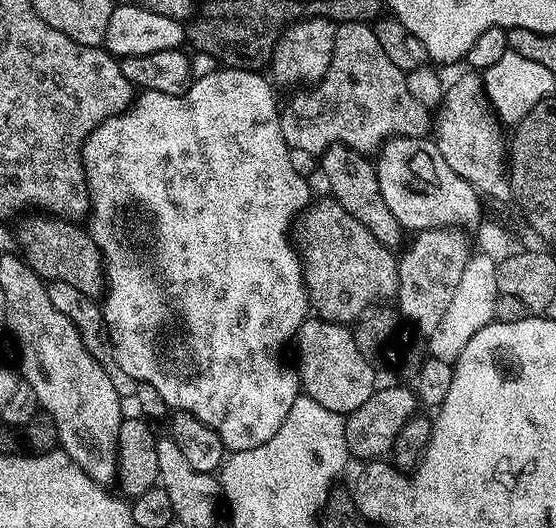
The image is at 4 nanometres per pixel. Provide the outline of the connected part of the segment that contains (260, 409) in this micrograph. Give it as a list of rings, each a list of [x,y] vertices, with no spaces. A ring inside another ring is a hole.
[[[219,67],[214,73],[195,80],[189,91],[178,97],[156,91],[139,92],[124,112],[104,119],[87,135],[81,151],[86,187],[90,191],[88,234],[98,248],[104,266],[104,296],[100,308],[104,337],[112,350],[113,364],[119,365],[135,383],[156,387],[171,410],[196,415],[196,419],[216,431],[227,450],[235,453],[268,443],[268,439],[280,431],[280,423],[288,419],[288,411],[292,411],[292,403],[300,395],[300,382],[297,372],[282,362],[278,348],[297,334],[308,317],[302,263],[291,237],[296,218],[311,204],[311,182],[292,171],[291,148],[282,138],[278,126],[280,105],[274,102],[275,86],[262,76],[261,72],[252,69]]]

